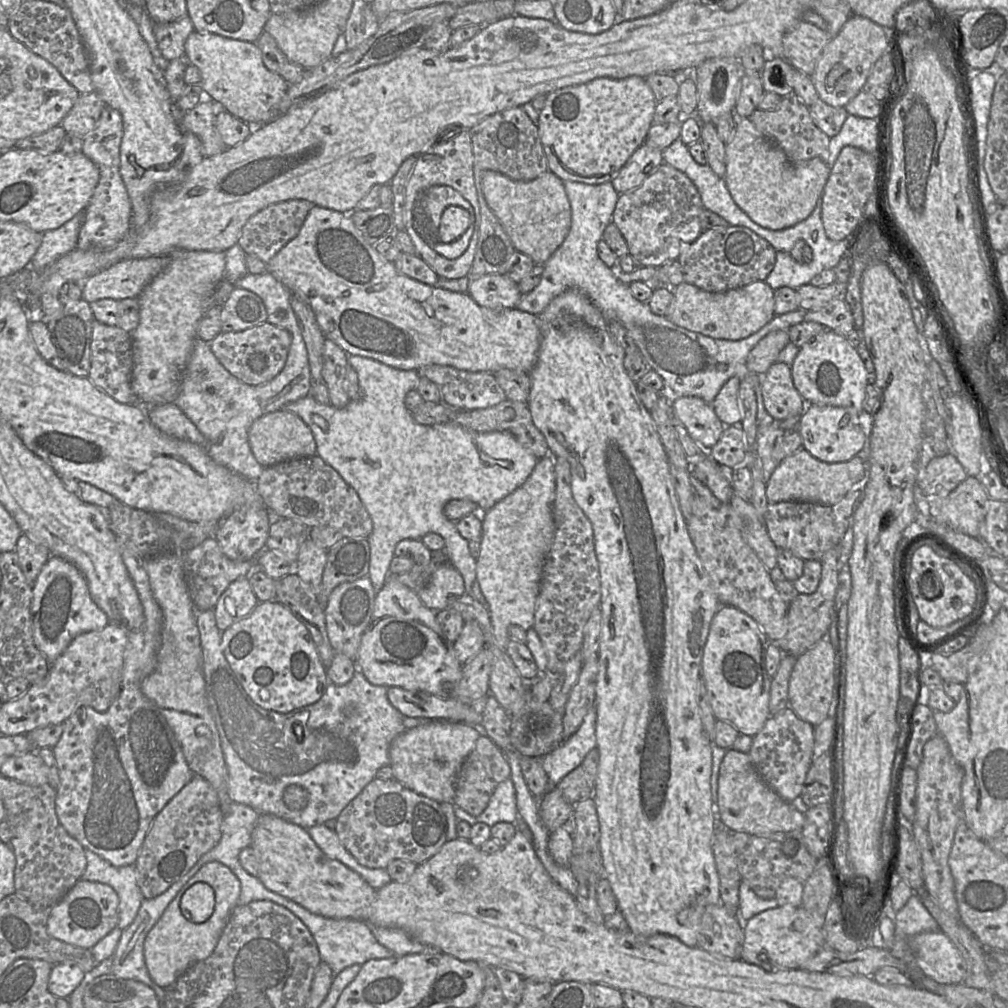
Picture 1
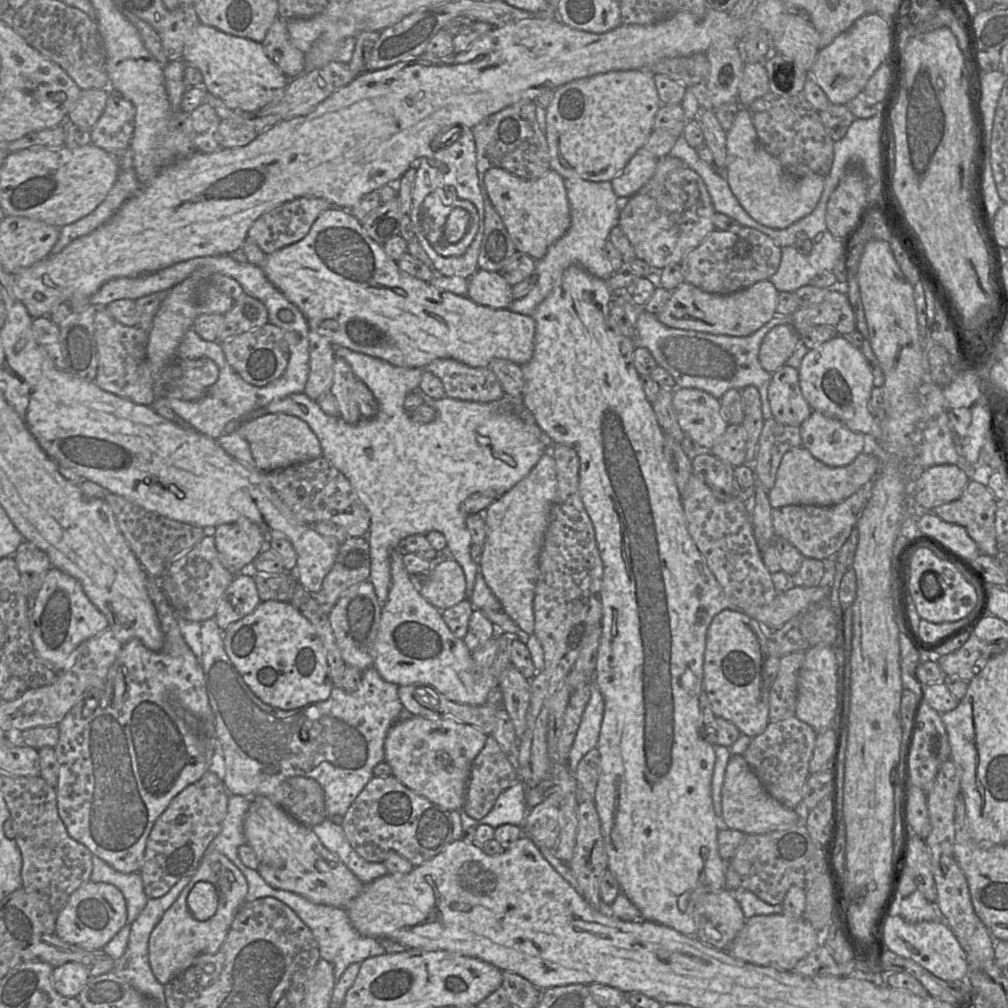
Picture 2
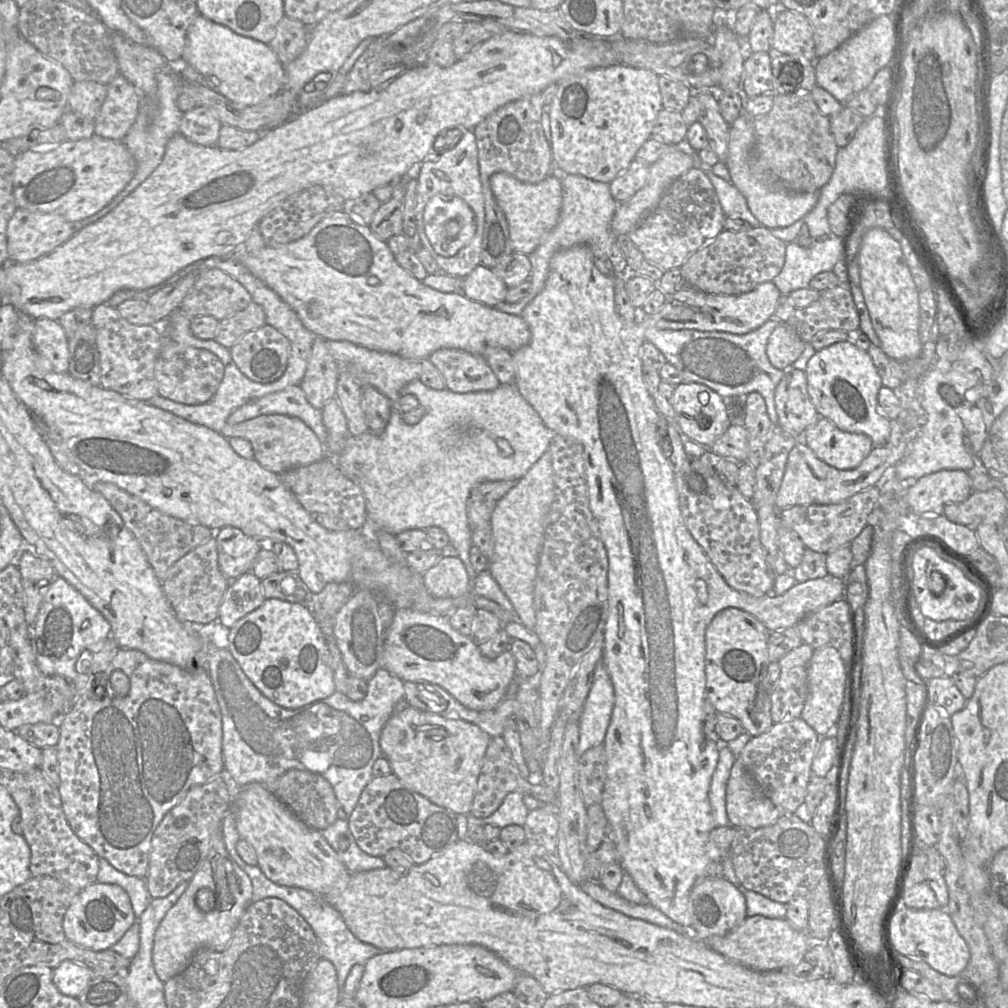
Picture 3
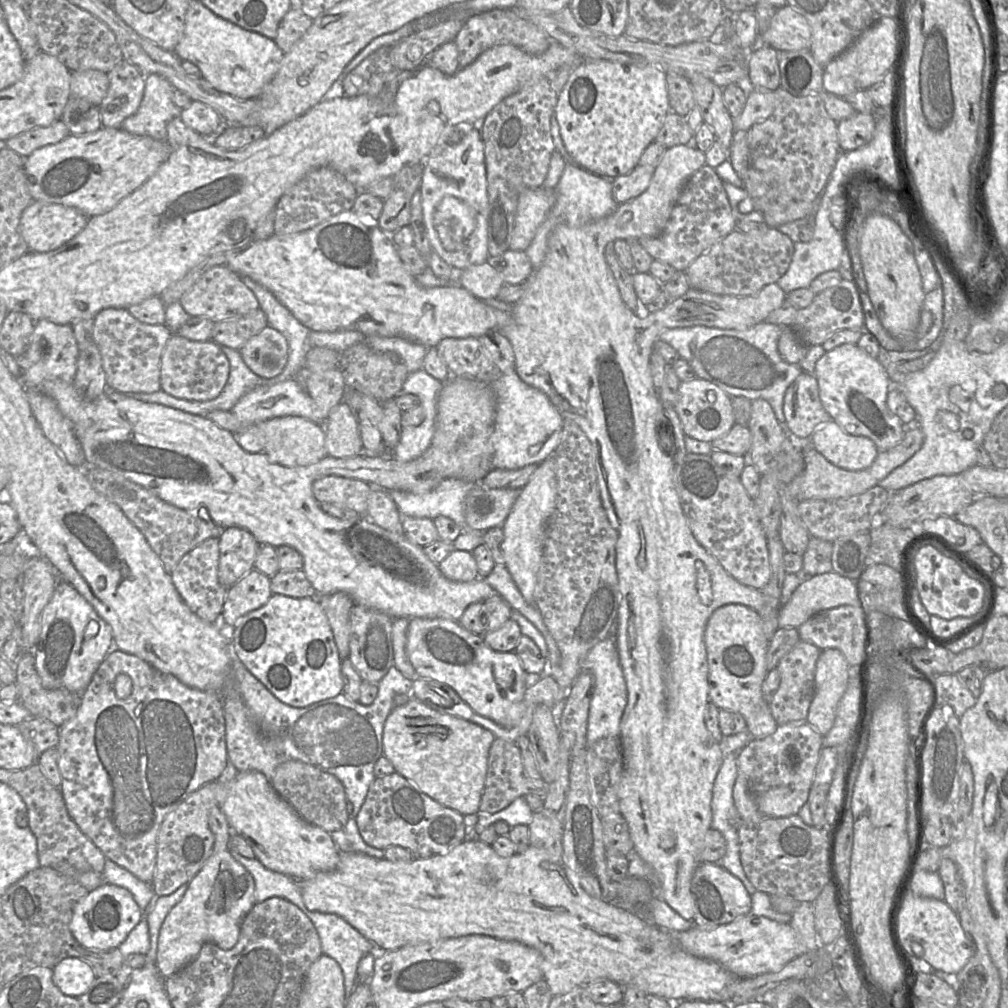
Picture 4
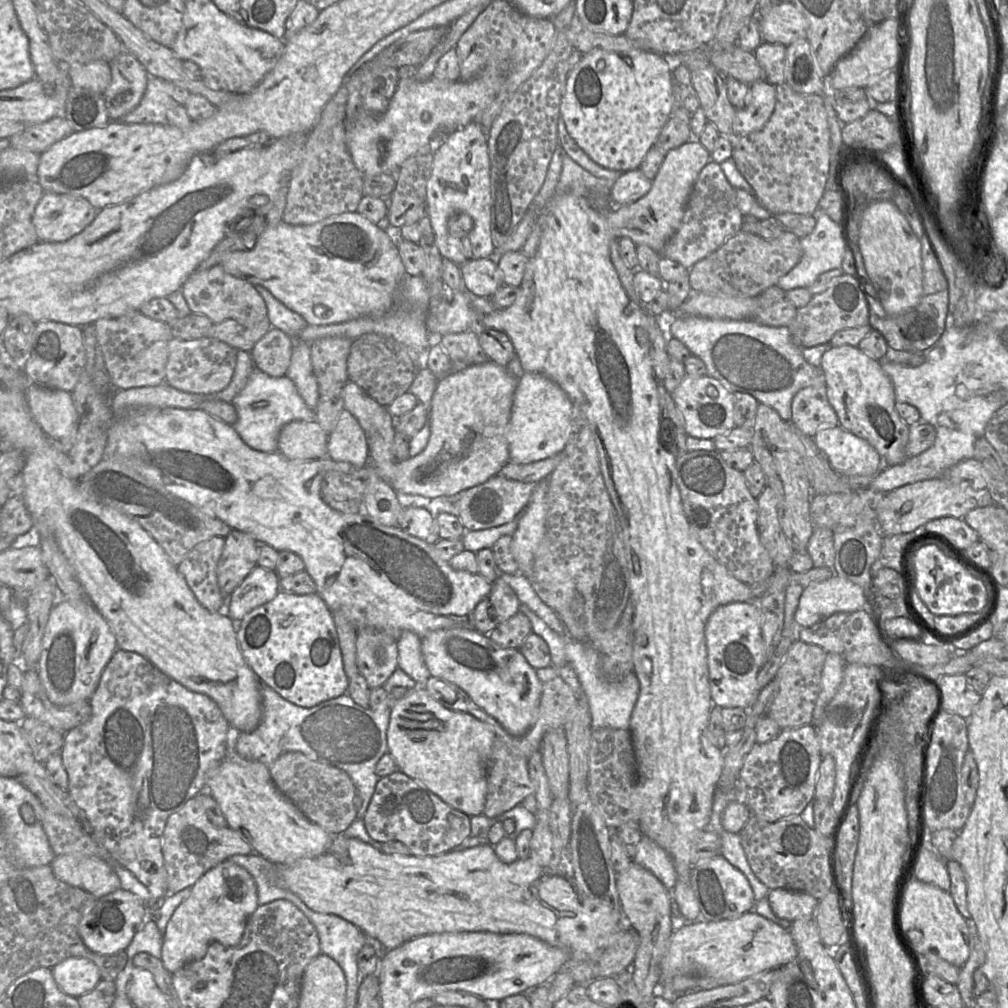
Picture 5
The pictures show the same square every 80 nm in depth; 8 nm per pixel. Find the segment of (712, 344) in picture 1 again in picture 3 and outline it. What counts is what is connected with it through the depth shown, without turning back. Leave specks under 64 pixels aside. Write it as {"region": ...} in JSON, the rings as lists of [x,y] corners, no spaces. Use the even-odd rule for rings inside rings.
{"region":[[[556,168],[553,174],[560,178],[562,184],[562,208],[558,224],[528,255],[532,266],[529,278],[531,287],[528,294],[516,303],[502,302],[496,305],[495,308],[501,312],[521,316],[524,308],[544,289],[551,259],[559,250],[585,245],[590,248],[595,259],[608,262],[610,245],[617,239],[612,231],[611,222],[619,203],[611,195],[610,183],[595,181],[580,175],[561,174]],[[771,318],[757,329],[743,335],[720,331],[694,329],[648,329],[646,341],[658,348],[667,360],[680,372],[682,383],[700,383],[708,386],[724,399],[745,398],[751,392],[759,393],[765,400],[767,413],[774,425],[778,425],[775,406],[775,389],[785,371],[775,368],[766,355],[767,341],[781,321]]]}

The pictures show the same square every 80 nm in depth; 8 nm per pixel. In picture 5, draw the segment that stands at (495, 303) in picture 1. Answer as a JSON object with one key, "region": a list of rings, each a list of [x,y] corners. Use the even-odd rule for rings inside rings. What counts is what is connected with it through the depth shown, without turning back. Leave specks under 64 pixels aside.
{"region":[[[495,257],[469,260],[459,265],[464,290],[472,296],[491,297],[503,284]]]}

